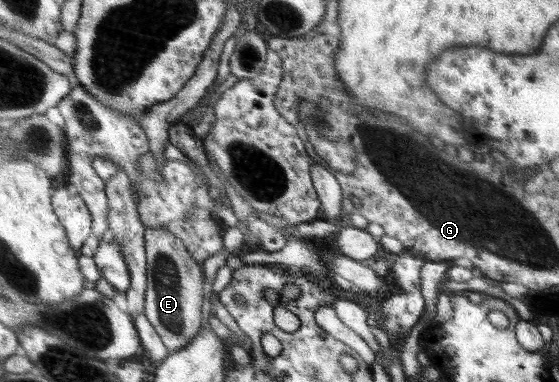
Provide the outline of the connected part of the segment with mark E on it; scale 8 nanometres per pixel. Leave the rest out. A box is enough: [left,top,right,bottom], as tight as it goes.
[144,228,203,353]

